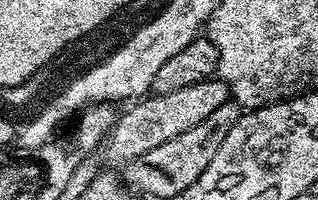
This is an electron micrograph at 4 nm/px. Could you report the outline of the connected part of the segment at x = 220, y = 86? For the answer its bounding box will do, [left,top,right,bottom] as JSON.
[105,78,229,165]

